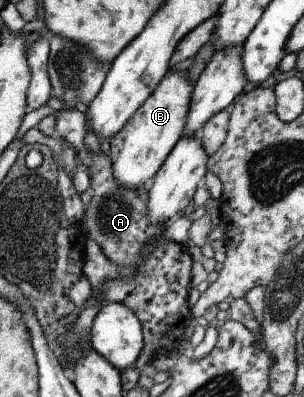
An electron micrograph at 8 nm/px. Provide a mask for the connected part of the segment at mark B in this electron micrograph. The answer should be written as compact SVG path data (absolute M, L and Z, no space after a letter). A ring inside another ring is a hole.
M169 69L123 127L107 139L112 175L121 188L133 190L142 186L150 187L153 175L183 133L193 85L186 70Z

